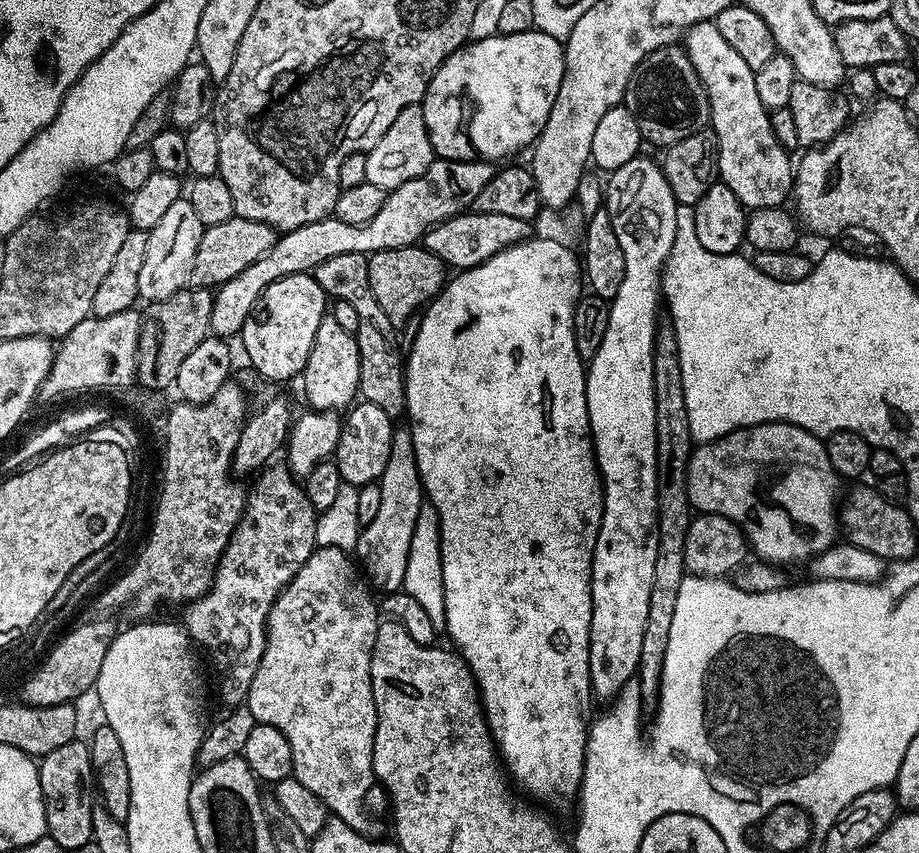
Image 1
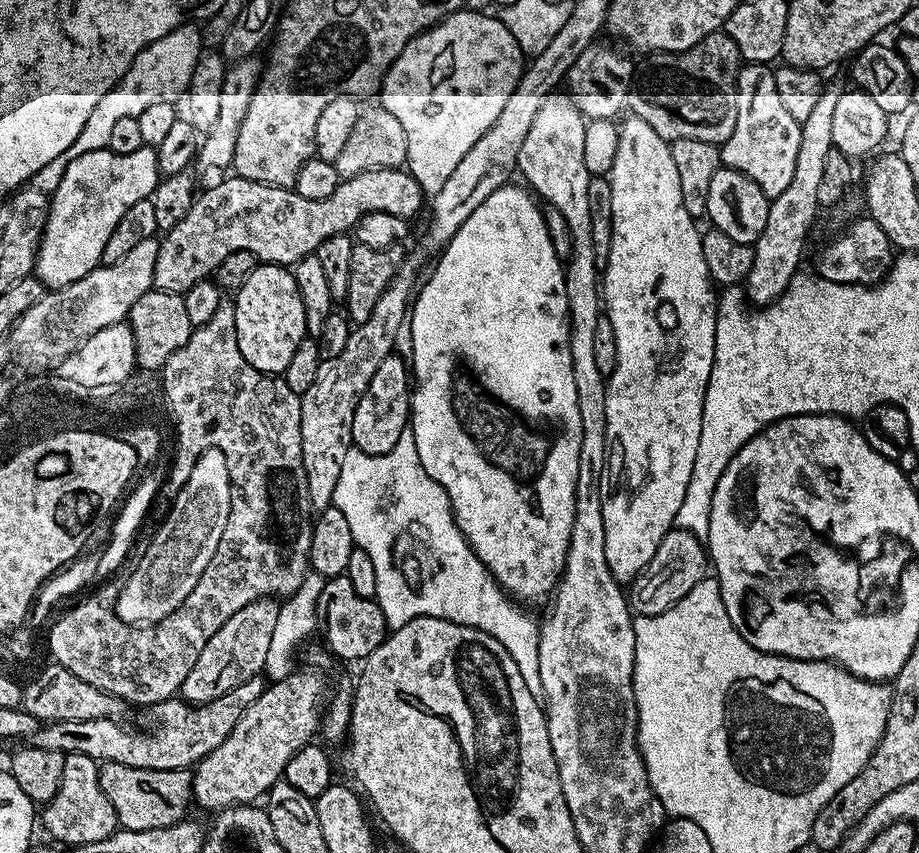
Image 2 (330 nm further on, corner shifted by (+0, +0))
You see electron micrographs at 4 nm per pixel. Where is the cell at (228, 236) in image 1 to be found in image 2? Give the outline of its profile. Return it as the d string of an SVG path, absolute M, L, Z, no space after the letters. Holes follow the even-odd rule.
M403 167L399 168L375 168L374 170L366 170L354 174L354 178L349 180L341 180L338 190L334 190L334 194L330 194L330 198L302 198L302 194L298 194L292 188L275 188L269 184L262 182L250 182L246 178L232 174L229 180L220 180L213 188L208 188L197 195L196 201L190 206L190 214L186 214L186 218L182 218L182 222L178 222L178 226L174 226L170 231L163 233L162 239L159 241L160 249L157 254L157 261L154 265L154 274L152 287L158 291L183 293L190 290L190 286L194 286L194 282L209 279L215 273L216 268L222 262L222 258L226 258L226 254L234 254L234 250L250 250L250 254L256 256L257 261L266 264L279 264L281 266L291 266L297 264L304 256L310 256L315 253L318 246L322 246L322 242L326 242L326 238L334 238L335 236L343 236L351 233L355 229L356 224L366 214L374 214L381 212L382 214L398 214L400 220L411 221L412 216L416 216L420 212L420 207L425 207L426 197L424 191L419 188L418 182L412 177L411 172Z

